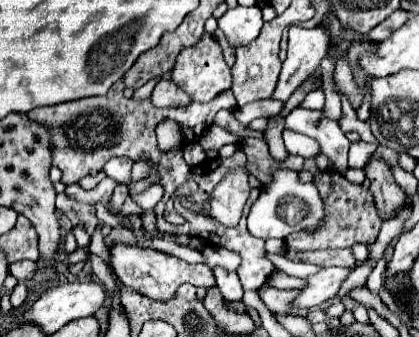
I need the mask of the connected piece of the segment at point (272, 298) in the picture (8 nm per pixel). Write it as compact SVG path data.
M265 289L265 291L257 291L259 293L259 299L271 309L271 311L277 311L281 315L289 315L291 313L291 301L297 297L297 289L293 291L281 291L281 289Z

